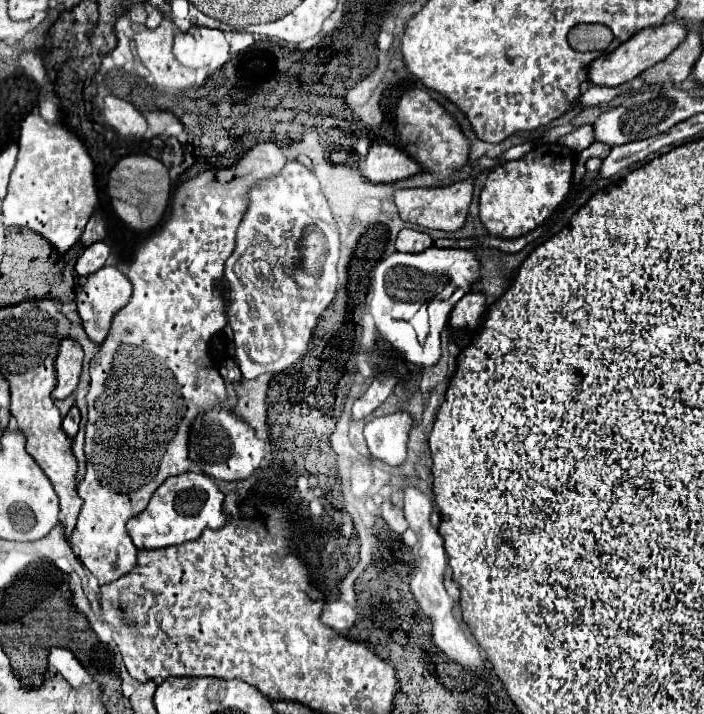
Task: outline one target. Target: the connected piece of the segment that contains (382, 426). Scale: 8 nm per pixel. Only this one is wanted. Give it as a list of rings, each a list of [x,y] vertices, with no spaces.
[[[394,412],[382,418],[372,418],[364,426],[370,456],[388,466],[402,466],[408,450],[408,434],[412,416],[408,412]]]

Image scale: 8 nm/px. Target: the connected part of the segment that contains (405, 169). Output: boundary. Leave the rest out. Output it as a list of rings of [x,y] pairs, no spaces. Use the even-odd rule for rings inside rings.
[[[374,142],[370,146],[370,152],[360,160],[360,174],[370,180],[372,184],[382,184],[382,182],[396,182],[396,180],[404,180],[408,176],[414,176],[416,172],[420,172],[420,166],[410,160],[404,152],[396,150],[394,146]]]

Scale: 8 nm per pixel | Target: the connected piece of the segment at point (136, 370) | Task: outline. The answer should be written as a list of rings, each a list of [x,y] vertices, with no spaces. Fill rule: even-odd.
[[[260,142],[254,148],[250,148],[242,160],[238,164],[234,164],[228,170],[220,170],[214,174],[205,174],[205,171],[189,179],[180,186],[180,190],[176,190],[174,198],[172,198],[172,210],[170,216],[162,222],[162,226],[158,226],[158,230],[152,232],[152,236],[142,242],[136,250],[136,256],[132,260],[132,264],[128,266],[128,278],[132,282],[132,296],[128,300],[128,304],[124,308],[120,308],[114,318],[112,318],[112,326],[110,332],[106,336],[106,340],[98,346],[96,356],[90,362],[90,390],[86,394],[86,402],[88,402],[88,424],[86,424],[86,446],[84,446],[84,454],[86,454],[86,474],[82,478],[82,482],[78,484],[78,496],[84,500],[82,510],[78,514],[78,524],[70,536],[72,546],[78,550],[78,556],[82,558],[84,566],[98,578],[100,584],[108,584],[120,576],[124,576],[126,572],[130,572],[136,564],[136,546],[132,542],[132,538],[126,532],[126,522],[136,516],[138,512],[142,512],[146,508],[146,504],[150,502],[150,496],[156,492],[156,488],[168,478],[168,476],[176,476],[182,472],[188,472],[188,468],[192,466],[192,460],[188,458],[188,438],[190,438],[190,430],[194,420],[204,414],[206,410],[212,410],[216,406],[220,406],[226,398],[226,384],[224,378],[220,376],[218,368],[213,365],[212,359],[208,353],[208,346],[212,336],[218,334],[224,326],[226,326],[226,292],[222,288],[224,284],[224,264],[230,258],[232,250],[234,250],[234,238],[236,238],[236,230],[238,224],[242,220],[242,214],[246,210],[246,194],[248,188],[252,188],[254,184],[258,184],[262,178],[274,176],[276,172],[280,172],[280,168],[286,164],[286,156],[280,150],[280,146],[276,146],[274,142]]]

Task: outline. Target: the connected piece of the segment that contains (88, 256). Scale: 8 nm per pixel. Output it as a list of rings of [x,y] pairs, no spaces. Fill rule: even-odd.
[[[94,242],[94,244],[90,244],[84,250],[84,254],[78,258],[76,272],[80,276],[90,276],[92,272],[100,270],[106,264],[108,254],[110,254],[110,246],[106,242]]]

